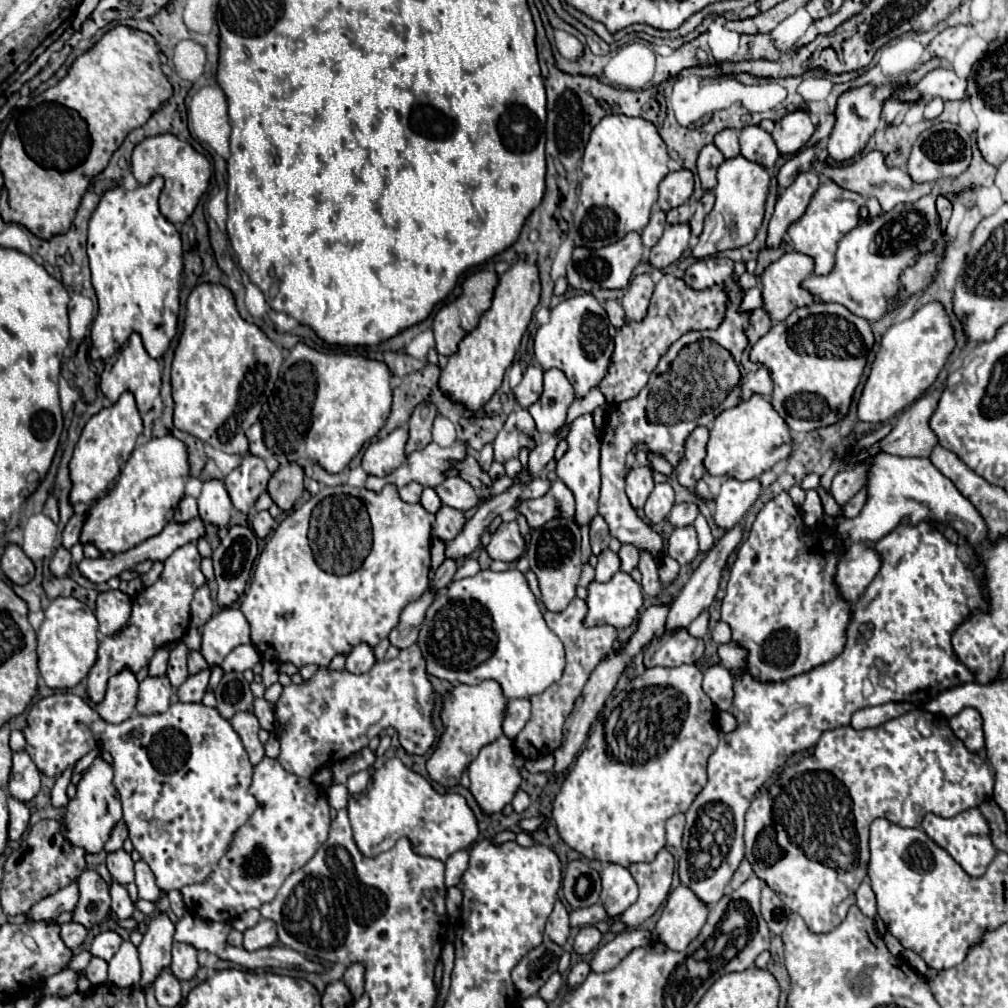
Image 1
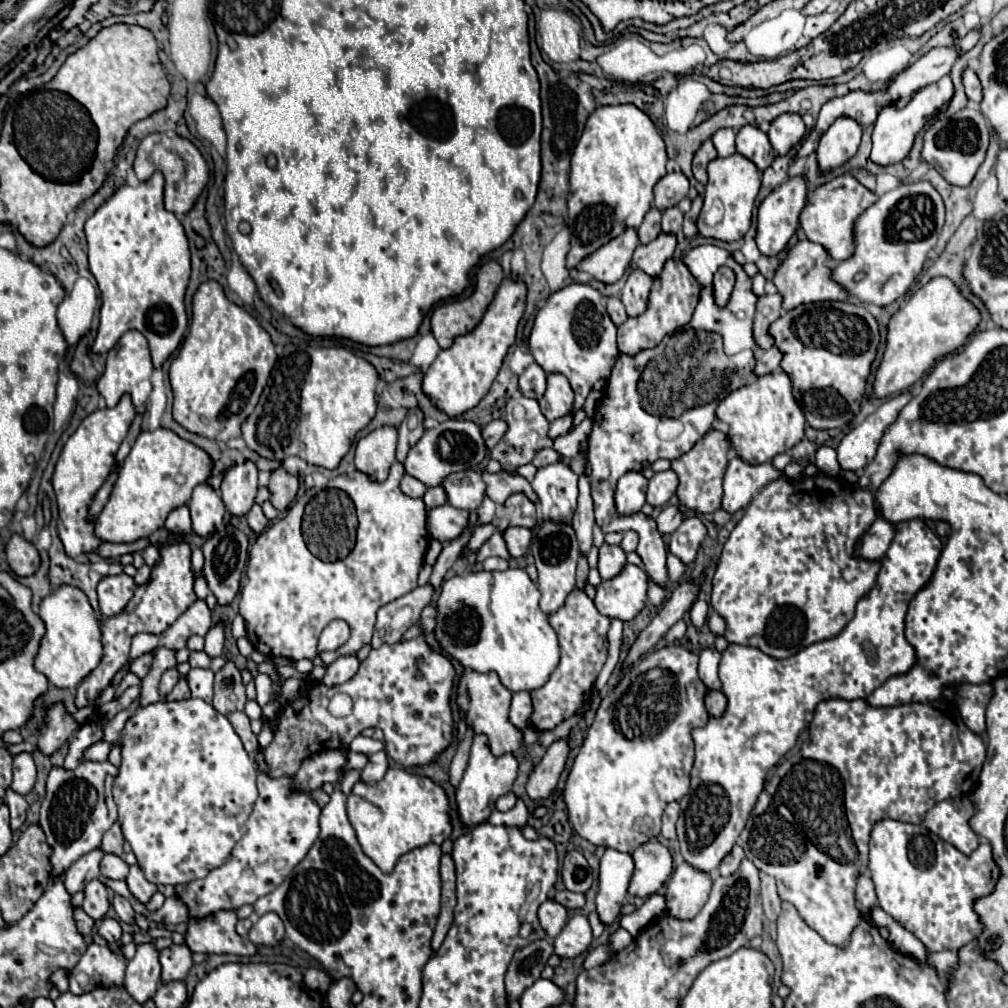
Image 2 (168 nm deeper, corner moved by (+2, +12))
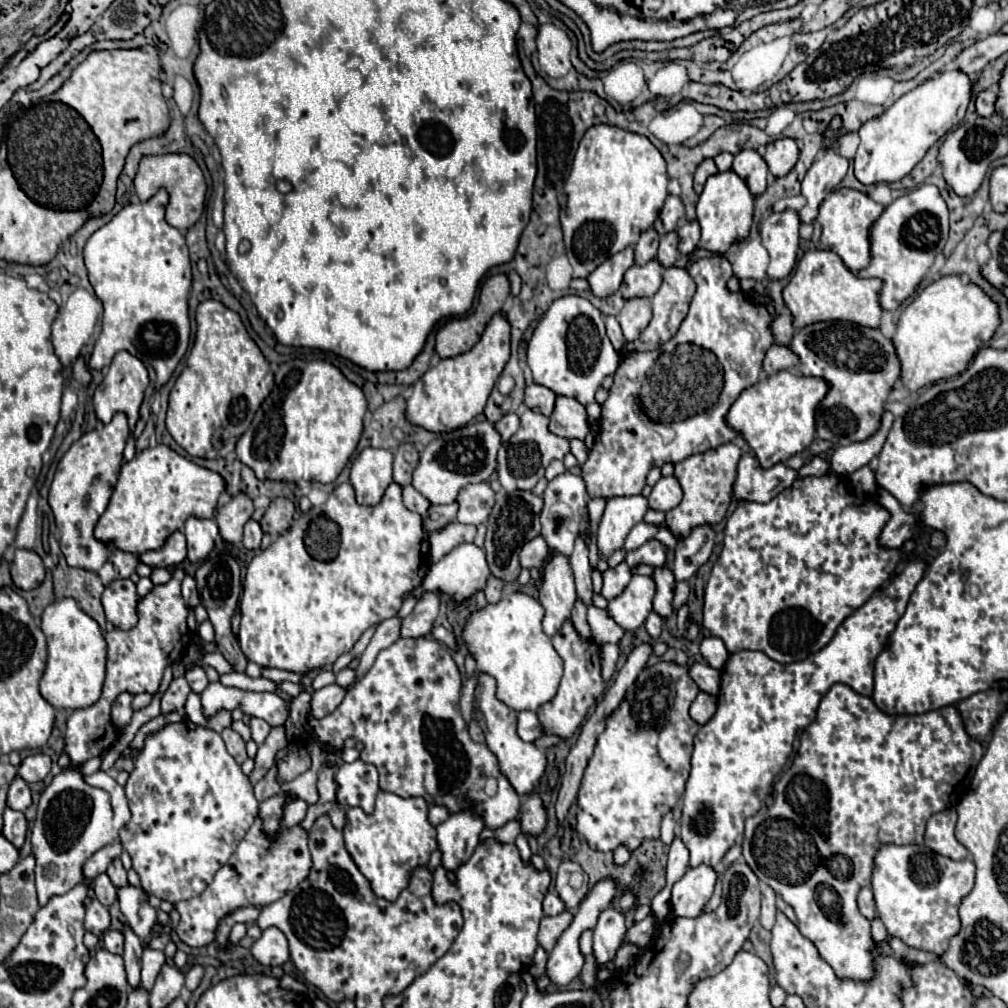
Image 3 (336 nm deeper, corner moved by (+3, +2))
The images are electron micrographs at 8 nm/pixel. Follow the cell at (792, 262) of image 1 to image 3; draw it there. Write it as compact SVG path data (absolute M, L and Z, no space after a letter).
M806 251L784 289L786 307L794 315L794 327L802 329L818 321L850 321L862 327L878 327L882 317L880 307L880 279L856 277L842 259L832 251Z

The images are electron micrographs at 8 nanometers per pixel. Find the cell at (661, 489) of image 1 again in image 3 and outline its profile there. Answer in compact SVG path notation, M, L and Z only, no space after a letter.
M674 475L660 477L660 481L652 487L652 493L648 497L650 509L656 511L670 511L682 501L682 489Z

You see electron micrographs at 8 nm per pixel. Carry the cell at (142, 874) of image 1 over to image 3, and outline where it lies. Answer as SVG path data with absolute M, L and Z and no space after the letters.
M124 887L118 889L118 901L128 927L142 939L142 943L150 943L156 937L156 909L148 903L148 895L136 887Z

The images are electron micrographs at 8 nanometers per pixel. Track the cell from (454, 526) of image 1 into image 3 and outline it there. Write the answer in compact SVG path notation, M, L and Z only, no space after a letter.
M458 521L446 525L440 531L430 533L430 557L432 557L432 561L440 561L456 545L472 543L474 535L476 535L474 525L464 525L464 523L458 523Z

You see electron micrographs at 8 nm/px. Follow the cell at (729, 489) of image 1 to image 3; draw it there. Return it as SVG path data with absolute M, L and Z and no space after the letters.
M744 453L738 463L738 477L734 483L734 497L738 501L768 503L798 477L798 471L776 463L770 469L762 469L752 453Z

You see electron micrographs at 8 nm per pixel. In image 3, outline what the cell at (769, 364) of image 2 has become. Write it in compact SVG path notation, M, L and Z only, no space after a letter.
M774 343L764 359L764 371L768 375L774 375L782 369L792 369L794 365L798 365L798 355L794 355L794 351L790 351L790 347L778 347L778 343Z

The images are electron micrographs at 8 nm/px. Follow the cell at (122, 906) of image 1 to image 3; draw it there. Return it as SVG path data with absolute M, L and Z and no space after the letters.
M130 927L122 929L126 943L124 943L124 963L126 963L126 973L128 973L128 983L130 987L140 987L140 959L142 959L142 943L140 939L134 935L134 931Z

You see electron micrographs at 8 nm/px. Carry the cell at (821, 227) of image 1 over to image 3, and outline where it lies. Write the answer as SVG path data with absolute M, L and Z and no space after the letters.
M836 189L820 205L820 215L814 221L812 243L816 249L834 251L850 271L860 271L870 265L870 227L882 215L884 205L872 201L856 189Z

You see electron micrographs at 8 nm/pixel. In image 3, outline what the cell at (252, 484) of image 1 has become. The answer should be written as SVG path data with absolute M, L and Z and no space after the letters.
M238 493L230 503L222 505L216 511L216 523L218 523L222 539L232 545L240 543L242 541L242 527L252 517L252 513L254 513L254 505L244 493Z

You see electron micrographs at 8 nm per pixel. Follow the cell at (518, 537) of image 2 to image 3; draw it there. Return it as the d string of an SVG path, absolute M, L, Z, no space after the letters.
M536 537L528 541L520 551L520 563L524 569L542 569L546 565L546 559L550 555L550 549L542 537Z

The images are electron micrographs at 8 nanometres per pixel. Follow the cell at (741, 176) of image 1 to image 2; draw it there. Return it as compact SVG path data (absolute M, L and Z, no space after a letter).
M733 153L729 157L717 157L715 161L709 163L707 167L709 173L709 183L705 187L705 199L733 199L733 203L725 203L725 217L719 225L709 227L703 221L699 221L699 235L703 237L713 237L713 239L721 239L721 241L739 241L751 227L751 215L753 215L753 207L755 207L755 197L761 189L761 171L757 169L757 165L753 161L749 161L747 157Z

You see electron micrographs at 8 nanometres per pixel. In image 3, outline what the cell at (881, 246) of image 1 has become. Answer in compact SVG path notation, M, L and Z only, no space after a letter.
M920 185L918 189L894 199L872 227L872 263L858 271L860 277L878 277L884 281L880 293L882 309L894 311L906 301L922 277L934 263L936 247L948 239L948 207L936 185Z

